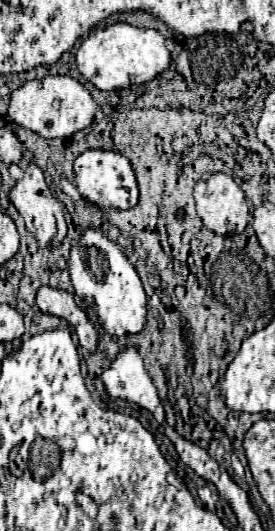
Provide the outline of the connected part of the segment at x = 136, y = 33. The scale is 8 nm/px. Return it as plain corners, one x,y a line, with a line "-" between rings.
114,22
106,28
94,30
82,40
76,52
76,66
80,74
92,82
98,90
120,90
130,84
144,84
164,72
170,64
170,52
164,44
164,36
152,28
136,28
126,22

